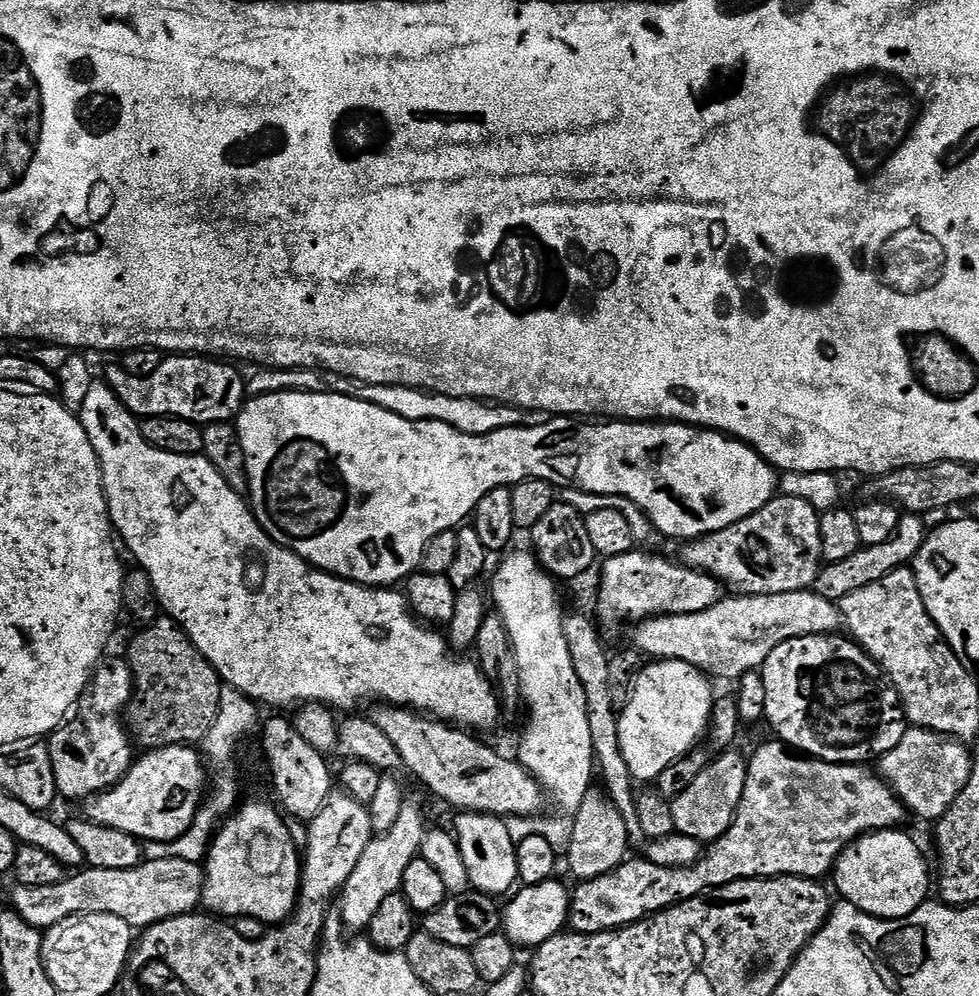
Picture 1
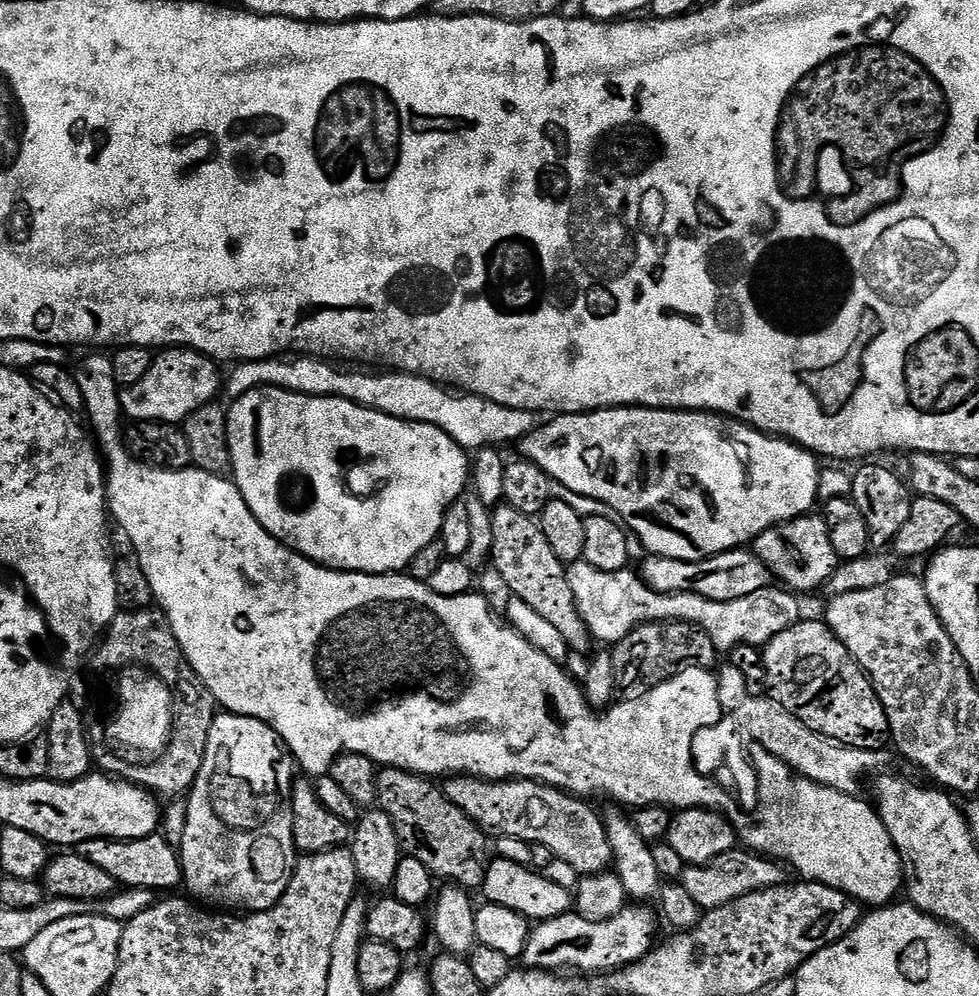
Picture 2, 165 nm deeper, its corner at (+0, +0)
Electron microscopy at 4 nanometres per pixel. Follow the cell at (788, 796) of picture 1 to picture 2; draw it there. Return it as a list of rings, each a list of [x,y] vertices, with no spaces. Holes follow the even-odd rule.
[[[644,902],[629,903],[622,911],[605,920],[591,920],[573,910],[565,916],[539,921],[529,931],[522,955],[526,968],[575,970],[580,974],[607,974],[647,956],[654,947],[656,934],[655,907]]]

